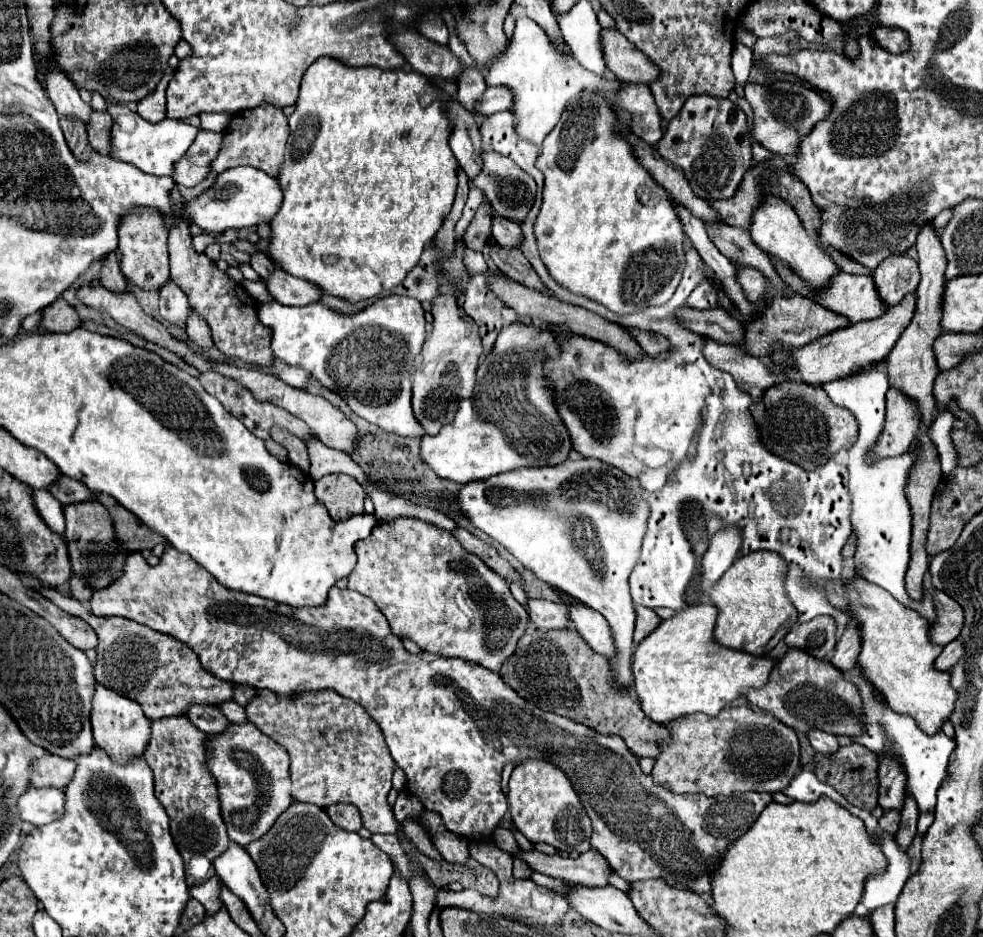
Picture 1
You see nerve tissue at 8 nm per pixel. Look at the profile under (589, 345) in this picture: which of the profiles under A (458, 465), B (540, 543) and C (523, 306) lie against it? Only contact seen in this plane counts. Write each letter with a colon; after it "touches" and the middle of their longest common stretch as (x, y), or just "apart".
A: touches (554, 402)
B: touches (615, 467)
C: touches (604, 343)

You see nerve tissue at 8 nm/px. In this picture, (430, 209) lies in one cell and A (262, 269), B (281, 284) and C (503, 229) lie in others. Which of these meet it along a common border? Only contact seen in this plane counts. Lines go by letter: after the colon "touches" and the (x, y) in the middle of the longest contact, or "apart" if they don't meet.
A: touches (270, 259)
B: touches (300, 278)
C: apart

